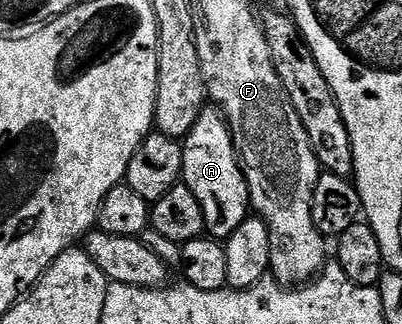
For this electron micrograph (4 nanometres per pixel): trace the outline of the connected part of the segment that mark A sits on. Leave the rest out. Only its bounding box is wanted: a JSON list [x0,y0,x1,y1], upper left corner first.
[181,105,250,241]

